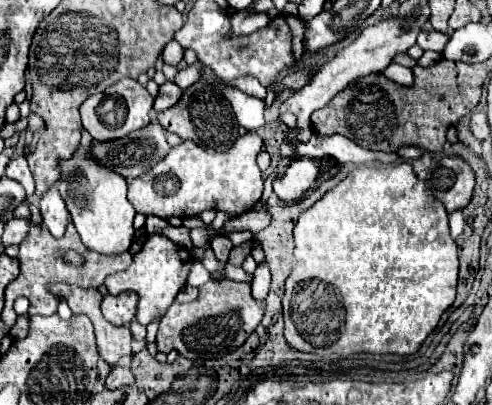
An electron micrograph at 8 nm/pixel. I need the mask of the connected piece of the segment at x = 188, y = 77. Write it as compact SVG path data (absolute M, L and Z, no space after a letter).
M188 66L188 68L184 68L184 70L180 70L178 72L178 76L174 78L174 82L184 90L184 88L188 88L190 84L194 84L194 82L198 82L200 80L200 70L196 68L196 66Z

